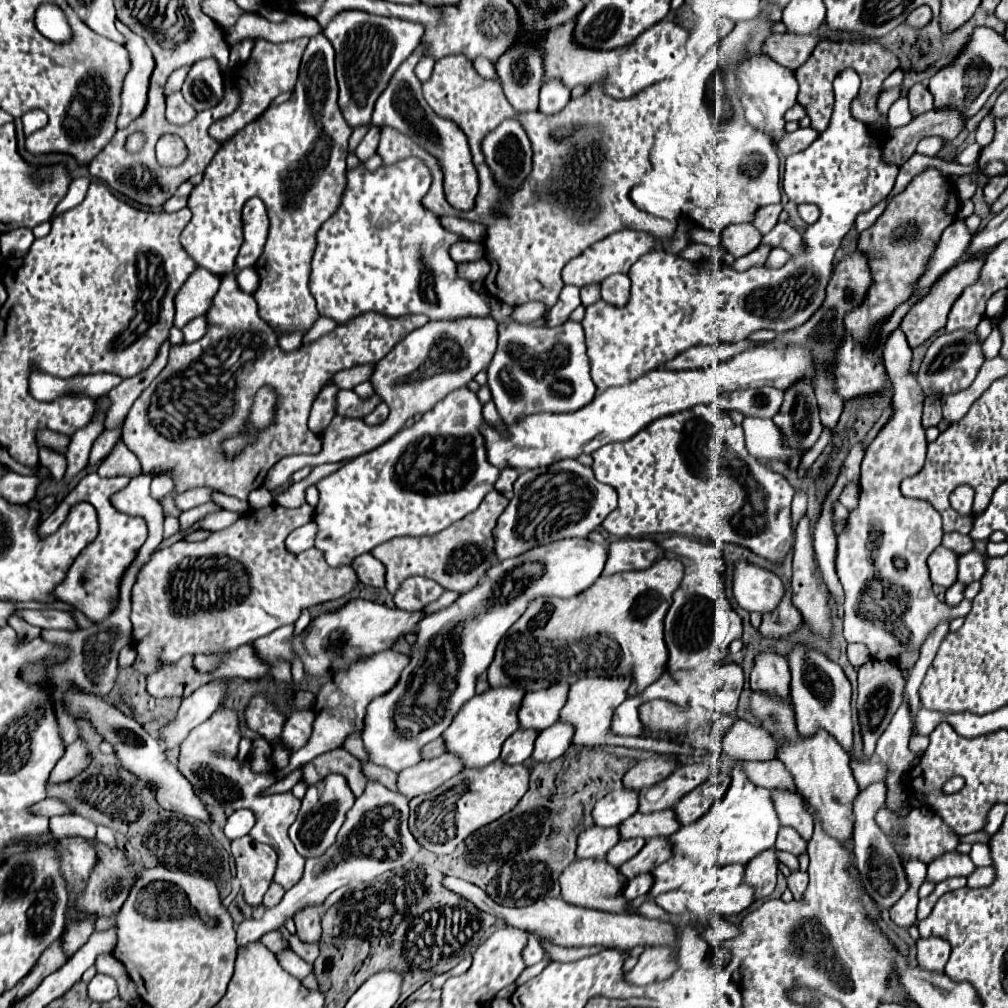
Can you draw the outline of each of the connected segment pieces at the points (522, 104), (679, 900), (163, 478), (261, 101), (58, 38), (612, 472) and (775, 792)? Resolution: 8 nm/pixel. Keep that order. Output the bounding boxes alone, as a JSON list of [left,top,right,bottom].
[[496,49,542,113],[654,891,688,915],[152,473,176,501],[208,37,308,143],[36,3,70,43],[592,405,794,561],[770,789,814,841]]

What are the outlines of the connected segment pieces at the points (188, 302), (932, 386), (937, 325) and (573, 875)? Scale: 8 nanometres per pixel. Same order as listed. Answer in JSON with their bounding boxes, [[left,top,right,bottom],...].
[[174,267,220,327],[916,331,984,395],[902,255,986,347],[560,861,628,913]]

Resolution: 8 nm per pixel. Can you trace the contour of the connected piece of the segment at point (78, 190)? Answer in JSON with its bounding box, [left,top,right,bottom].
[54,177,90,213]

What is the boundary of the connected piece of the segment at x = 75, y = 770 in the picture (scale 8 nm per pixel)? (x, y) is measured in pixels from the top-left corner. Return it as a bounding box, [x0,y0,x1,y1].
[50,739,90,783]

